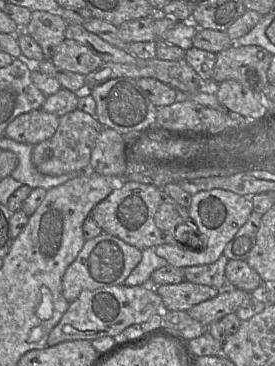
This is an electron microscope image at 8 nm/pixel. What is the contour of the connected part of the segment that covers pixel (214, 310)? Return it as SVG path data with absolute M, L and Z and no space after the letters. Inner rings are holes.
M226 285L219 294L210 300L204 301L192 307L189 315L202 323L206 327L214 321L220 321L224 316L236 313L237 310L247 303L251 298L251 293L238 289L234 286Z

